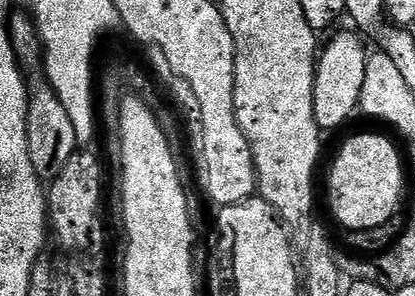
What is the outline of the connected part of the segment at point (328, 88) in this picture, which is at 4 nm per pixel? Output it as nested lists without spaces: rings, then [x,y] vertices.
[[[340,33],[325,49],[323,46],[316,62],[314,119],[324,131],[346,124],[352,116],[357,116],[360,107],[362,82],[366,79],[366,63],[370,53],[364,50],[363,43],[359,41],[361,38],[352,33]]]

